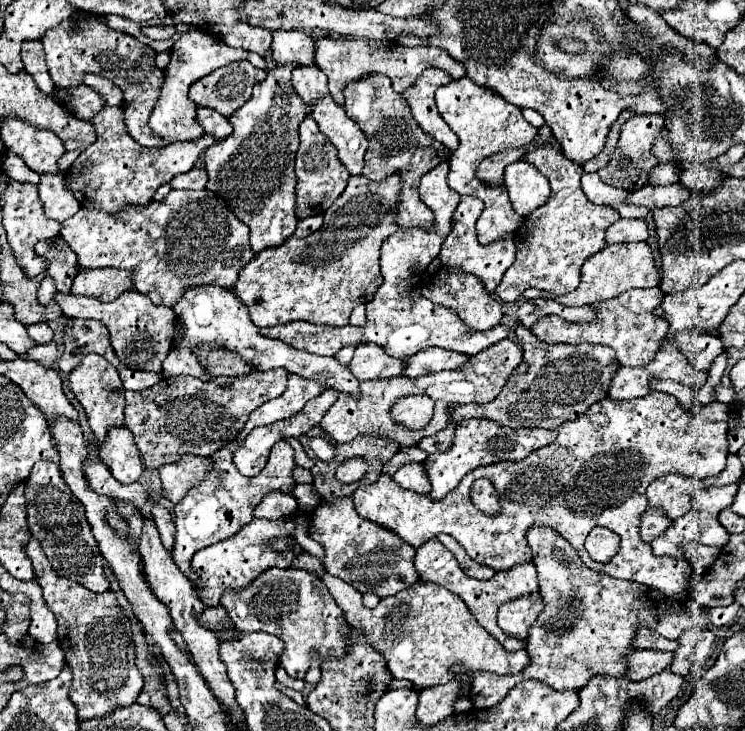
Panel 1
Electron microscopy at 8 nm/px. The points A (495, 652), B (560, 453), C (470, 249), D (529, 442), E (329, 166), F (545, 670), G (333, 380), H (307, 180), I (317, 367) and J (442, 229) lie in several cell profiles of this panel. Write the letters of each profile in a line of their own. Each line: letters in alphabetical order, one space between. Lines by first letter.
A
B
C
D
E H
F
G I
J

